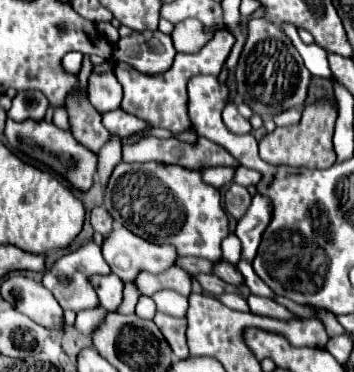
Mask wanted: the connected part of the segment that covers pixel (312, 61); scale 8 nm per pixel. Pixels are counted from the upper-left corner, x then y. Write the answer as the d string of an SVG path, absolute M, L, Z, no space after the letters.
M298 41L298 43L294 43L294 47L296 47L298 53L302 55L302 59L304 59L306 67L308 67L308 71L310 71L312 75L330 79L330 69L328 69L328 59L326 59L328 53L326 53L320 45L316 45L316 43L304 45L302 41Z

